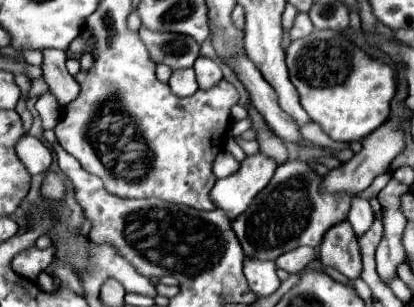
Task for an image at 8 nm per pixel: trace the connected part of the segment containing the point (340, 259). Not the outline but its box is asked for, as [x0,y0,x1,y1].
[320,221,362,279]

